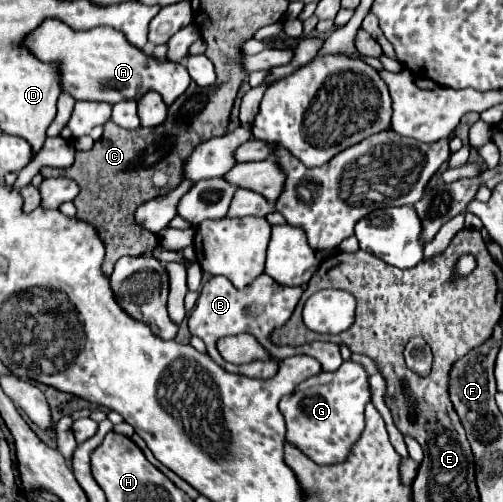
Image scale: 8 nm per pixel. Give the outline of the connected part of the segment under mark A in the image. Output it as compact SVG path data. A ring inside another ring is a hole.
M44 20L44 24L36 28L26 42L26 48L42 62L60 64L62 90L70 92L76 100L116 104L120 100L140 100L148 90L154 90L170 106L190 84L190 74L184 64L172 60L160 62L132 46L122 32L108 26L74 32L60 20Z

